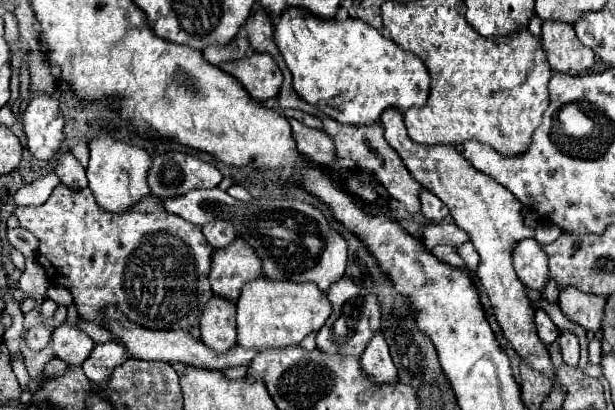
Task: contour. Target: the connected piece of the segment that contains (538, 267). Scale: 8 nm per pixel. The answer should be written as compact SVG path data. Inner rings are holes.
M525 239L517 243L513 251L513 265L519 279L533 291L543 291L549 281L547 255L535 239Z

